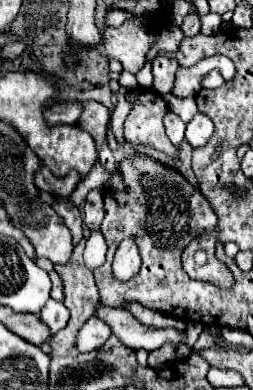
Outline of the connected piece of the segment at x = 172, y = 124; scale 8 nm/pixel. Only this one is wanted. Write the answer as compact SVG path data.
M168 111L164 115L164 127L166 127L166 135L172 141L172 145L180 145L184 139L184 121L176 113Z

